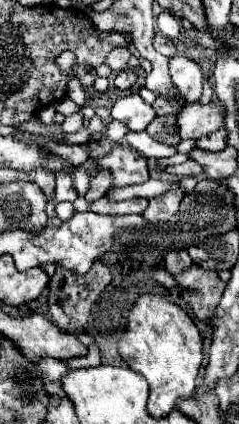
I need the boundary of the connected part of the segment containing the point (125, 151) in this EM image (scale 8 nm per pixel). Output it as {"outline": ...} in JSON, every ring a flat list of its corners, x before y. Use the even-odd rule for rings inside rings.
{"outline":[[117,146,111,154,101,158,97,162,94,175,101,170,108,170,113,174,113,186,143,184,149,180,147,160,127,146]]}

